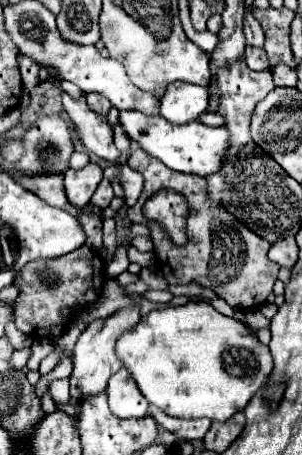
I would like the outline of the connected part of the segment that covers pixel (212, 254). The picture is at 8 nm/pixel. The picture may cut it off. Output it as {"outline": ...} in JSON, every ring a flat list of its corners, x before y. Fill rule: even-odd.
{"outline":[[137,148,135,154,129,156,127,164,137,172,141,172,145,178,145,186,139,200,135,202,135,206,127,208,127,218,135,224,145,224,151,230,151,242,155,244,157,258,161,260,161,272,165,280,169,284,197,282,205,288,215,290,219,296,223,296,229,302,229,306,235,306,239,310,251,310,253,306,263,304,271,294,279,272,279,266,267,258,267,250,271,244,253,234,239,220,235,220,227,210,223,210,223,206,211,202,207,198,207,184,203,177,169,170,141,148],[159,188,177,190,185,194,185,198,189,200,191,206,189,224,187,224,189,242,185,246,173,246,167,234,159,228,159,224,145,220,141,214,141,204,149,196,153,196]]}

